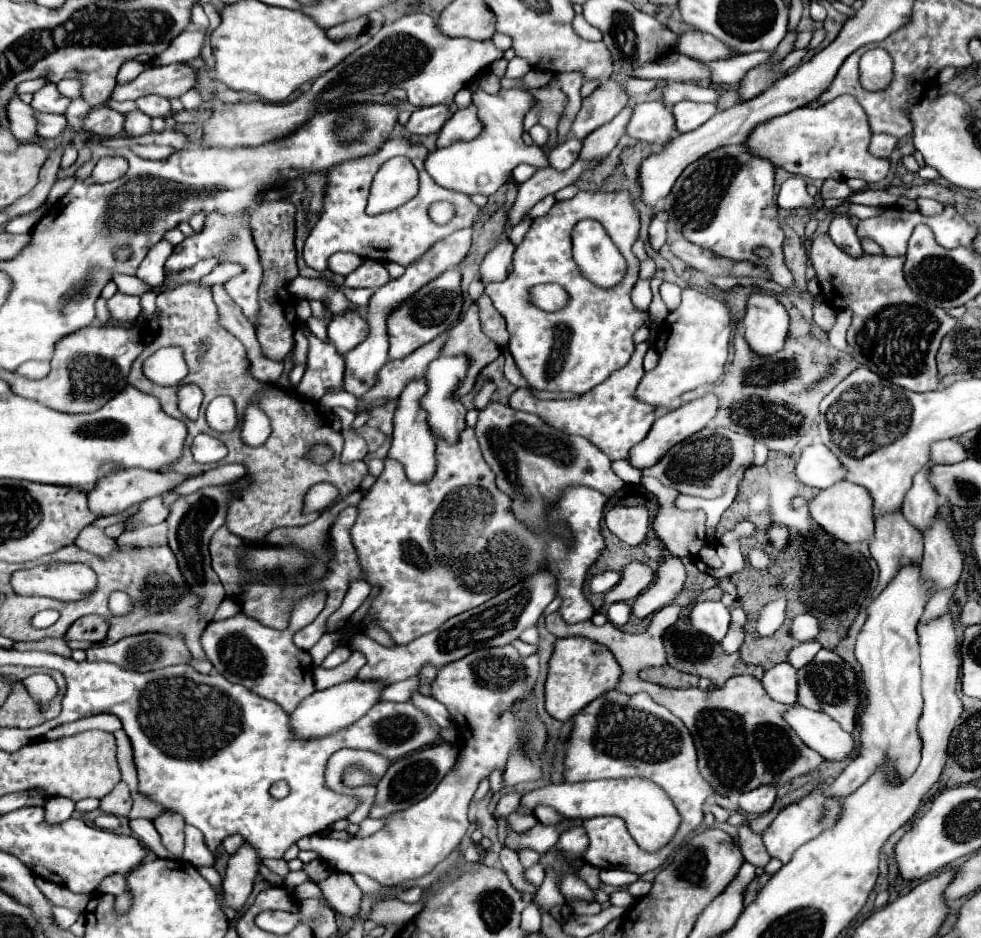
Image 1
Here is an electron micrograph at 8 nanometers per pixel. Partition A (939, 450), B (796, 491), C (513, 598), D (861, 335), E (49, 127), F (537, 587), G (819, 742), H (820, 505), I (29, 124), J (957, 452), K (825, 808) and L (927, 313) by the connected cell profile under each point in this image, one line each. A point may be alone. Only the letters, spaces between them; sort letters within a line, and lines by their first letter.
A J
B
C F
D L
E
G
H
I
K

